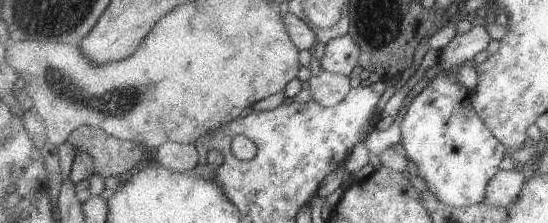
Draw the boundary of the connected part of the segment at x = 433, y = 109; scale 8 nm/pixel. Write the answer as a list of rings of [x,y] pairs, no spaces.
[[[474,26],[466,33],[456,34],[441,48],[438,64],[444,70],[434,77],[407,108],[402,119],[400,144],[406,155],[417,165],[419,176],[443,203],[467,207],[485,201],[489,182],[500,172],[509,149],[493,133],[472,104],[471,91],[456,77],[456,70],[487,49],[491,35],[483,26]]]

